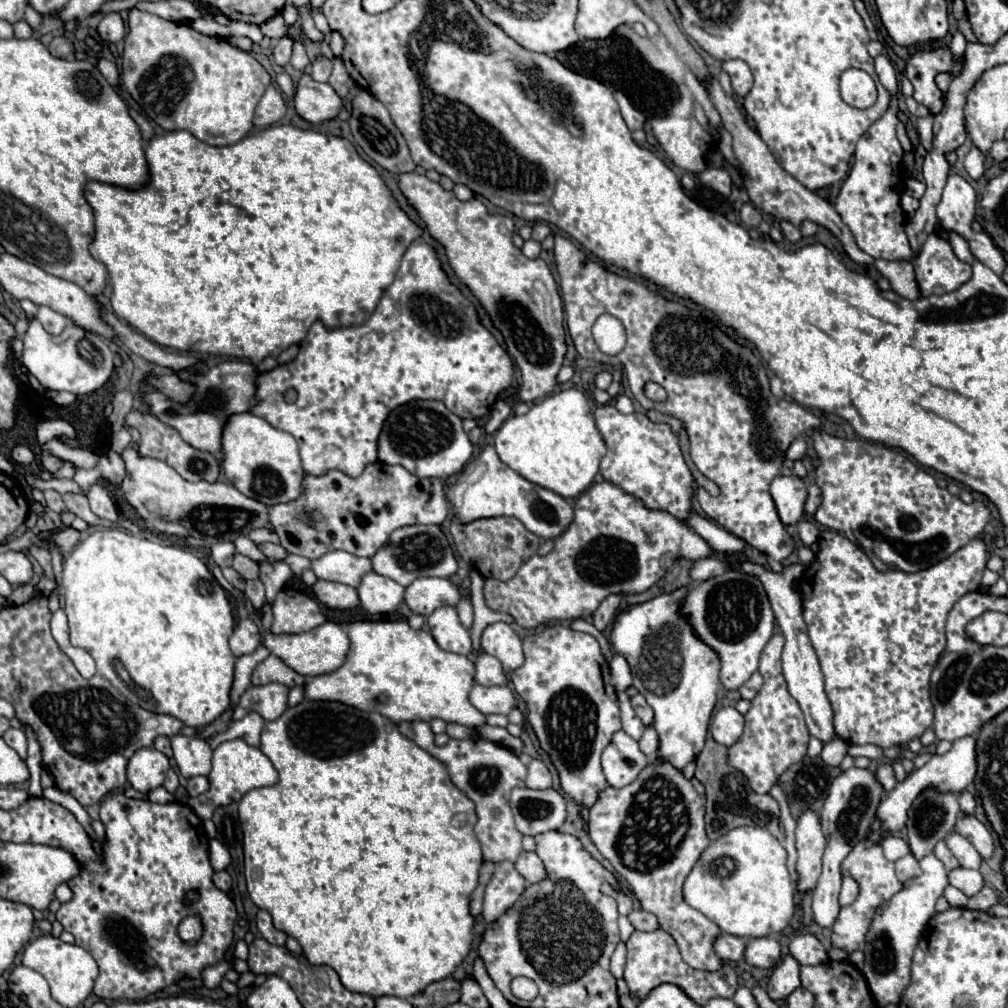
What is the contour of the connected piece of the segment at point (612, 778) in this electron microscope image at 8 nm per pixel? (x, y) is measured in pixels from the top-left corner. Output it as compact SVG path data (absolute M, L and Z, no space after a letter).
M618 730L602 752L602 768L608 784L614 788L634 782L646 764L648 758L644 752L640 752L638 742L632 740L624 730Z

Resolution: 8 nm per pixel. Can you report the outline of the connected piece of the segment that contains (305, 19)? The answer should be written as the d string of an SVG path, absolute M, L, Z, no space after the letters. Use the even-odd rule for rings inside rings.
M301 7L299 9L299 13L300 18L302 18L302 28L305 36L313 42L322 41L324 35L315 27L308 7Z

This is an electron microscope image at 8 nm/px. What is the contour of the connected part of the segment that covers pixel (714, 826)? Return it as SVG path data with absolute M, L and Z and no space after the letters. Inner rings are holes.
M708 738L704 750L696 758L696 774L694 774L706 788L706 834L710 840L718 840L726 832L738 826L758 826L762 828L762 814L764 814L764 828L774 834L780 842L784 840L784 830L780 824L780 810L778 802L768 794L756 794L746 776L728 764L728 746L716 744L716 740Z

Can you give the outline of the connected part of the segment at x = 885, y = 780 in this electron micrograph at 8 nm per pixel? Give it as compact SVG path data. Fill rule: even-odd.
M882 764L882 766L876 770L876 776L878 776L878 780L880 780L880 784L884 786L886 792L890 792L890 790L896 786L896 776L894 776L892 766Z

